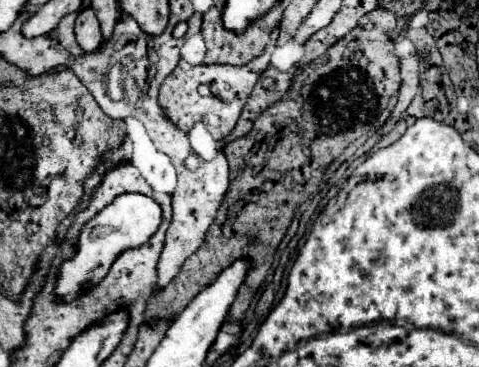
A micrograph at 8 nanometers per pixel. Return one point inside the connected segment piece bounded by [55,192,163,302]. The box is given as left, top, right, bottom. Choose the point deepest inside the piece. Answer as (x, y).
(130, 220)

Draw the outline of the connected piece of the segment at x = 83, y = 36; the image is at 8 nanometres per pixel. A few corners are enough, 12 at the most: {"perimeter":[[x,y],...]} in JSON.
{"perimeter":[[83,8],[75,22],[75,36],[85,52],[103,42],[99,20]]}

